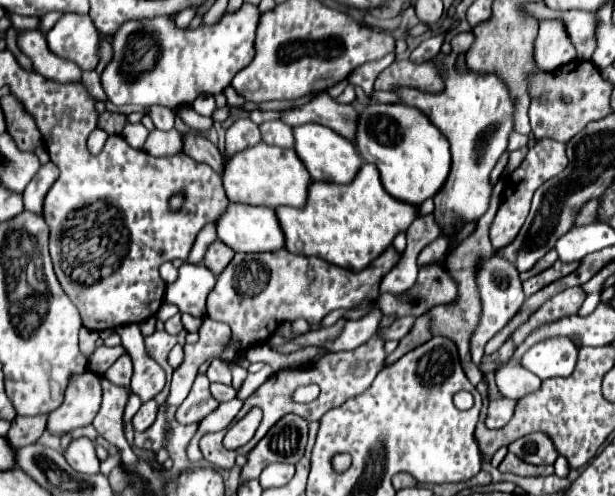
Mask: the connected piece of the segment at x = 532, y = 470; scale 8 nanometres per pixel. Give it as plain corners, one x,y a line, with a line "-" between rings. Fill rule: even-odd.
507,453
507,457
501,461
499,465
499,471
501,473
515,473
515,475
523,475
523,477
539,477
539,475
551,475
553,473
553,467
551,465
529,465
525,461
521,461
517,455
513,453

